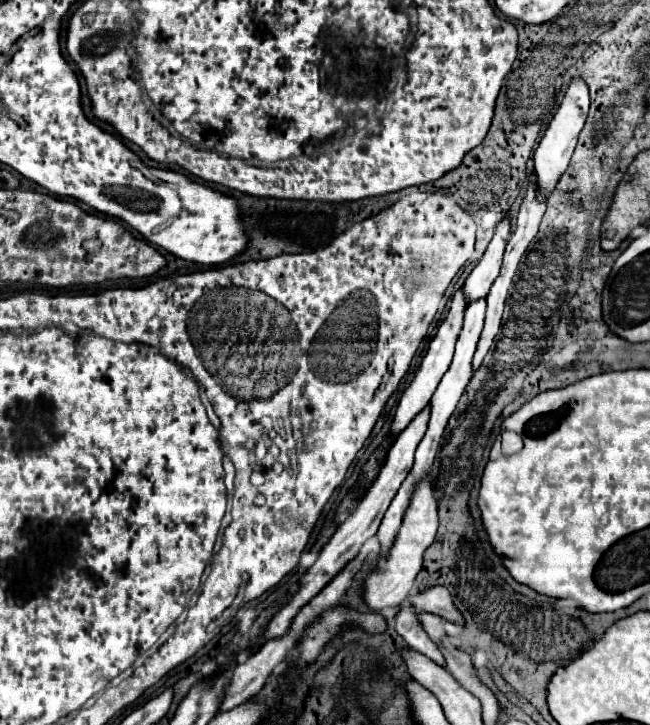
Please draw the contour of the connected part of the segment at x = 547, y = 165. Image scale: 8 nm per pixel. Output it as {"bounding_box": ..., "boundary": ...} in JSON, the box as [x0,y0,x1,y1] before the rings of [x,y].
{"bounding_box":[535,77,589,191],"boundary":[[[573,77],[567,91],[565,91],[565,97],[555,113],[555,117],[551,119],[551,123],[547,125],[547,129],[543,131],[541,135],[541,141],[535,149],[535,171],[537,171],[537,179],[541,179],[541,183],[545,183],[545,191],[553,191],[555,185],[557,185],[557,179],[565,173],[567,165],[569,165],[569,159],[575,151],[575,145],[577,145],[577,137],[585,125],[585,119],[587,119],[587,111],[589,111],[589,89],[587,89],[587,83],[581,79],[581,77]]]}

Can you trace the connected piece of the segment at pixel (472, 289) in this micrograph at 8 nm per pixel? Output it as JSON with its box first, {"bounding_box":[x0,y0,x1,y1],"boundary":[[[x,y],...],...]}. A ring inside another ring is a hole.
{"bounding_box":[463,219,509,303],"boundary":[[[503,219],[497,229],[495,235],[483,255],[483,259],[479,261],[479,265],[469,273],[469,277],[465,279],[463,285],[463,295],[465,295],[465,303],[473,303],[479,299],[485,299],[489,293],[489,287],[493,285],[495,277],[499,275],[501,269],[501,261],[503,261],[503,251],[505,251],[505,243],[509,239],[509,221]]]}

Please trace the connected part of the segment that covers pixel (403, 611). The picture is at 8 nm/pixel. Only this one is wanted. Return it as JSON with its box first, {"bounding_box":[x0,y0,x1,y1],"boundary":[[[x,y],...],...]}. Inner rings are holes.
{"bounding_box":[395,605,445,667],"boundary":[[[411,605],[399,607],[399,611],[397,611],[397,615],[395,615],[395,629],[397,629],[397,633],[405,639],[405,643],[407,643],[411,649],[415,649],[415,651],[427,655],[431,661],[435,661],[437,665],[445,667],[445,659],[443,659],[441,651],[439,651],[437,645],[425,635],[423,627],[417,623],[417,611],[415,611],[415,607],[411,607]]]}

